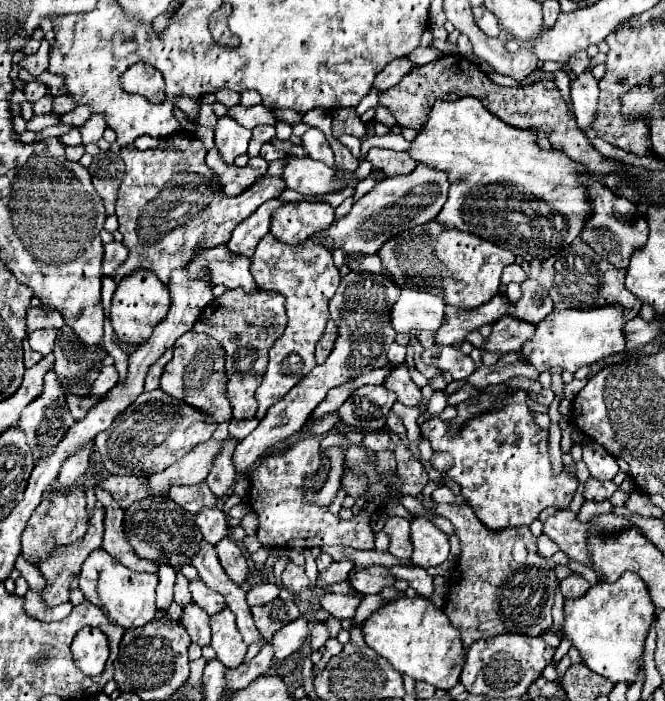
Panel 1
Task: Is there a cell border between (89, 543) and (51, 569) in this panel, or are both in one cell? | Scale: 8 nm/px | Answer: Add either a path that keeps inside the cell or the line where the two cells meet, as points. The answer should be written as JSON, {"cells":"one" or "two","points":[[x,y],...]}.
{"cells":"one","points":[[71,558]]}

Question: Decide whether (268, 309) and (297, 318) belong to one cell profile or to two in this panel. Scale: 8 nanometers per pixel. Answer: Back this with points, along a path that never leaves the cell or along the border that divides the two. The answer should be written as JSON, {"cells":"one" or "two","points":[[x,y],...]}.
{"cells":"two","points":[[257,389],[262,383],[267,370],[268,352],[272,349],[274,342],[285,332],[285,325],[287,325],[284,296],[279,292],[259,290]]}

